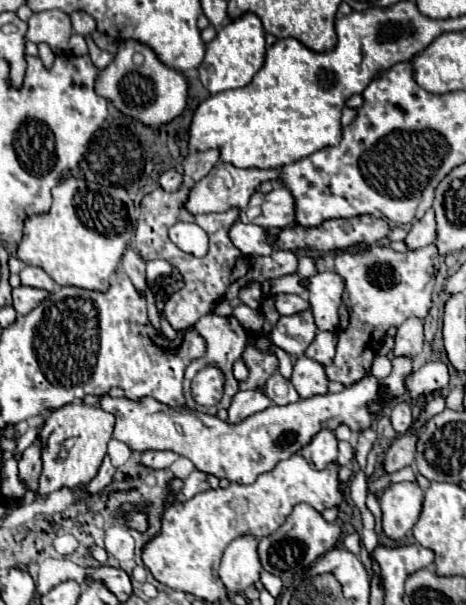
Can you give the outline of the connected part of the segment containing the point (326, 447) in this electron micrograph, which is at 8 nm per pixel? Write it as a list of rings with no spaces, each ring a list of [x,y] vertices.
[[[322,429],[314,435],[314,441],[310,445],[304,445],[300,449],[300,455],[314,467],[324,469],[330,461],[336,461],[338,457],[338,441],[334,437],[332,429]]]

